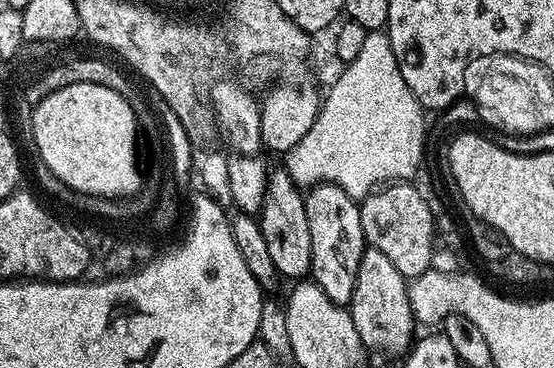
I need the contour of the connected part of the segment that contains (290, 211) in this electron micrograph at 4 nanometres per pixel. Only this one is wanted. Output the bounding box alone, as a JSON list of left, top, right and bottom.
[260,167,312,280]

